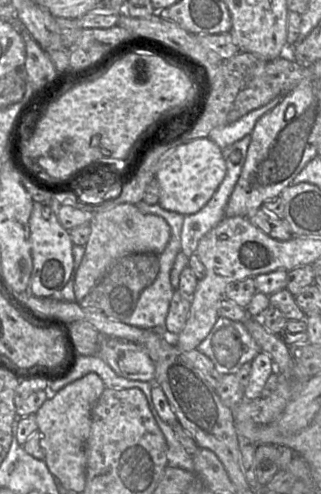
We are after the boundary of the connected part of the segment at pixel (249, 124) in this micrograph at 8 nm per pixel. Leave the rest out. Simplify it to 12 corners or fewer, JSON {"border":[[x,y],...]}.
{"border":[[283,96],[213,129],[208,138],[221,149],[250,135],[257,121]]}

